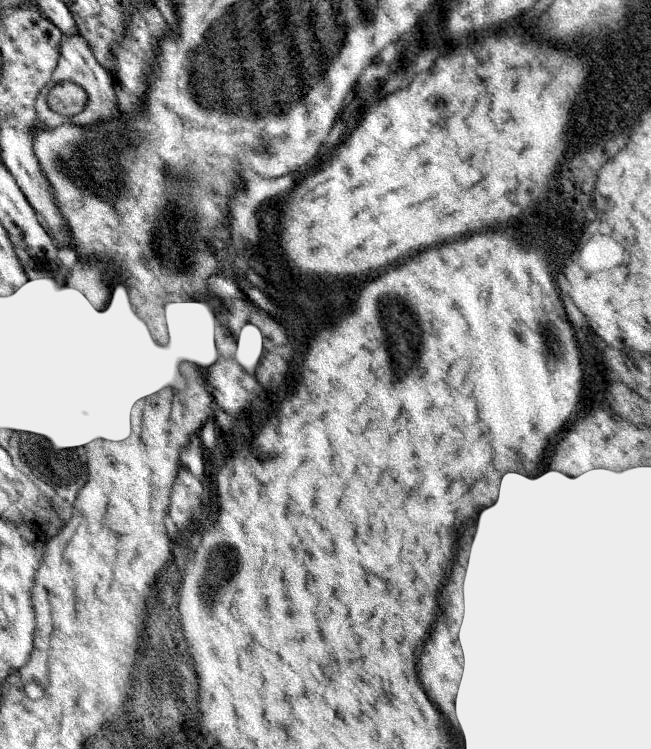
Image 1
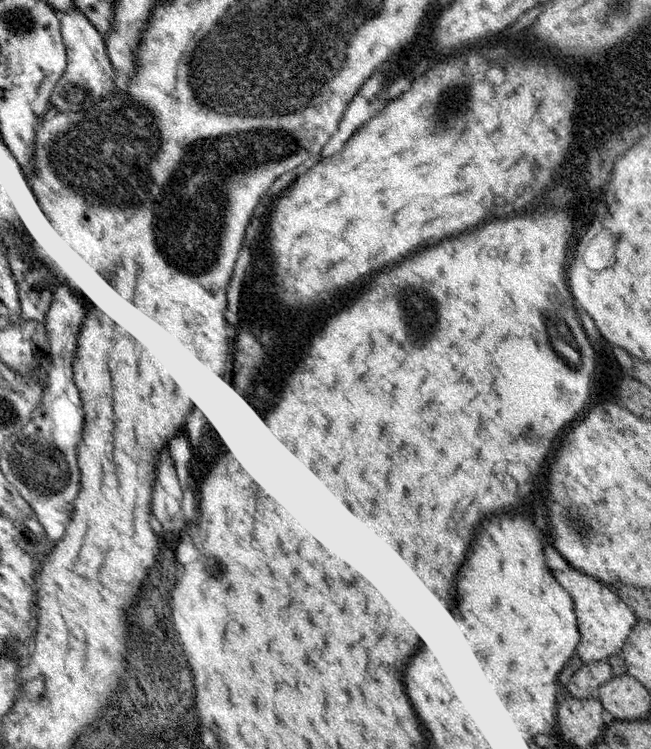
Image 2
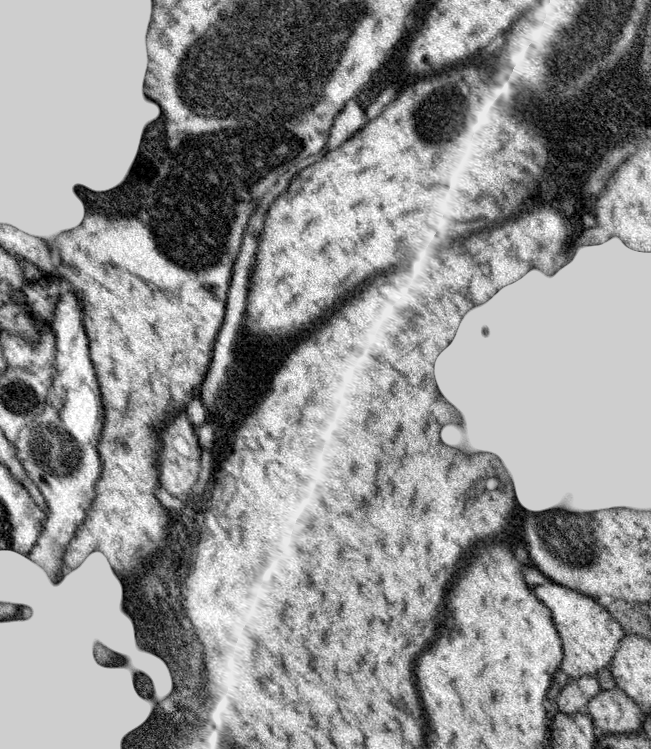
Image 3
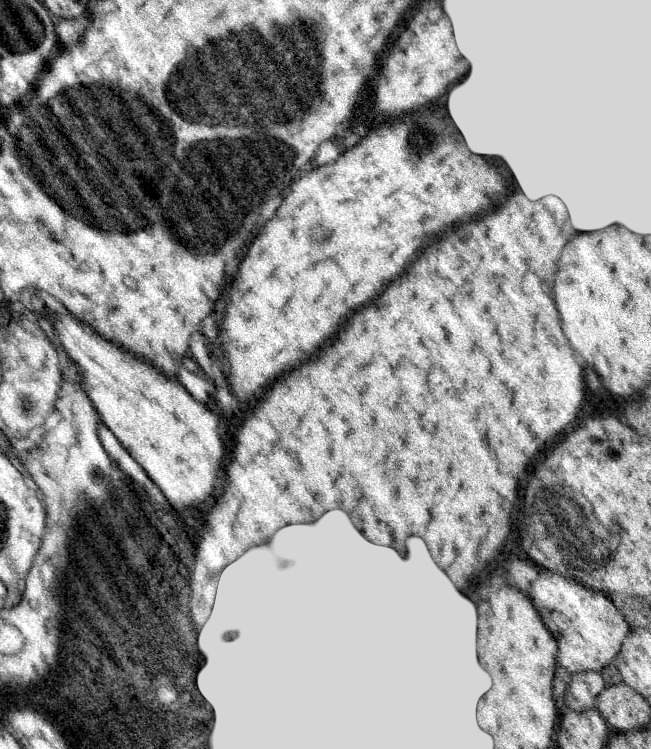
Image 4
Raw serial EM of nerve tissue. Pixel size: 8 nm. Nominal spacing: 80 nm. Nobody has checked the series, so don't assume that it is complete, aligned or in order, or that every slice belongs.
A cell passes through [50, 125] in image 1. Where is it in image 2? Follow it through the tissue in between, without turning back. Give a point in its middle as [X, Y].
[86, 63]

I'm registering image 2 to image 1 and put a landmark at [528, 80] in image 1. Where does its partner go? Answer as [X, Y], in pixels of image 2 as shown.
[541, 69]

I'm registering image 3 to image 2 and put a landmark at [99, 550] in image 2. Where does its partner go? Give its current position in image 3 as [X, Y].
[111, 537]

